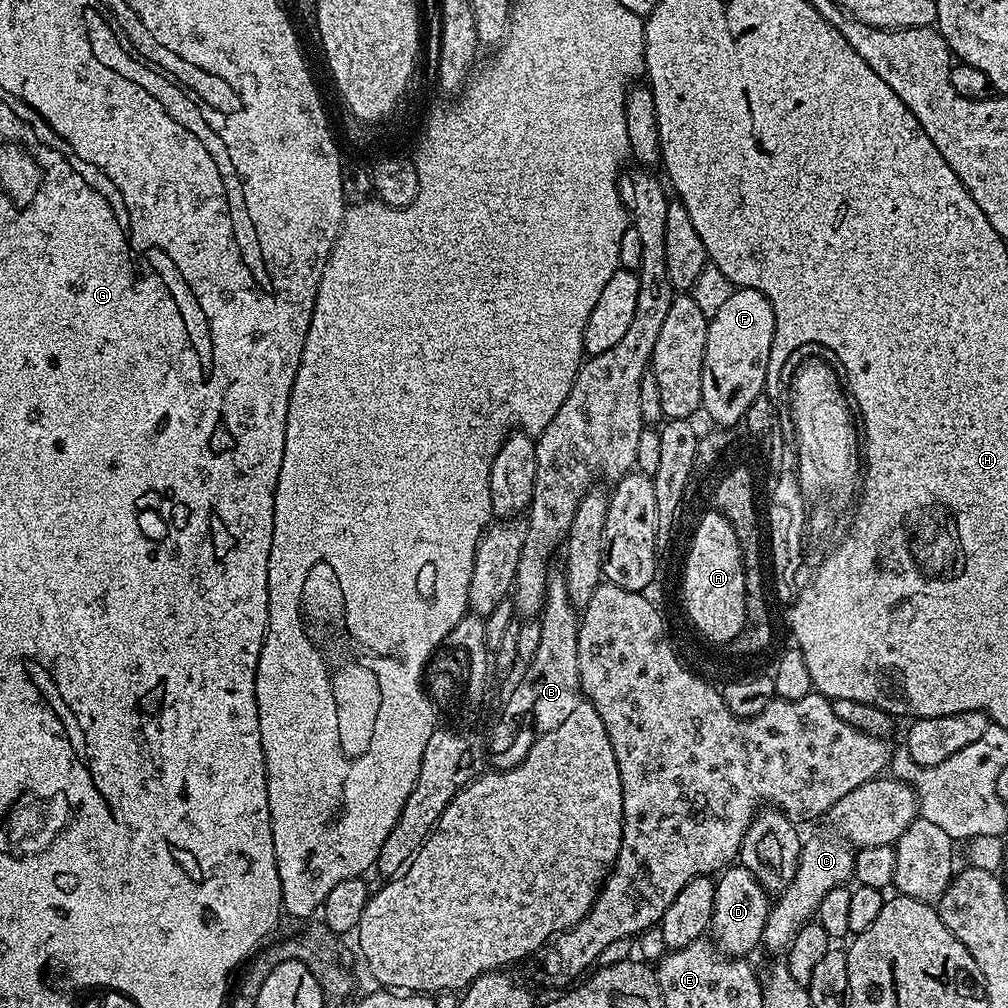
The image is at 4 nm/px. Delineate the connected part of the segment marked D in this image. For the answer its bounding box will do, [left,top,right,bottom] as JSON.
[710,866,770,958]

